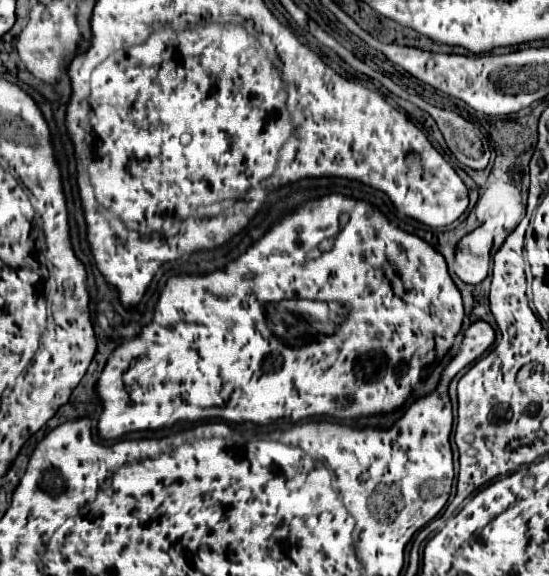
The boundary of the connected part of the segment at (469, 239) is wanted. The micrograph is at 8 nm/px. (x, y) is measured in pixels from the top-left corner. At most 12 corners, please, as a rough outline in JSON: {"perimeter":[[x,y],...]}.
{"perimeter":[[484,223],[454,251],[454,273],[468,285],[486,279],[492,229]]}

